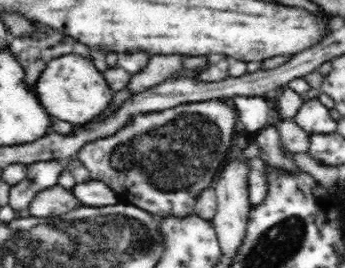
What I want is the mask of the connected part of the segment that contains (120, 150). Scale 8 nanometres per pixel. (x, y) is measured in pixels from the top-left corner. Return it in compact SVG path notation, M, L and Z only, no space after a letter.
M206 99L156 112L140 113L112 134L112 137L106 136L88 142L80 149L76 159L88 169L91 180L104 181L106 185L110 185L110 189L118 193L120 203L145 209L157 218L192 217L200 193L212 188L216 175L220 173L228 157L228 150L238 147L243 136L237 111L220 99Z

